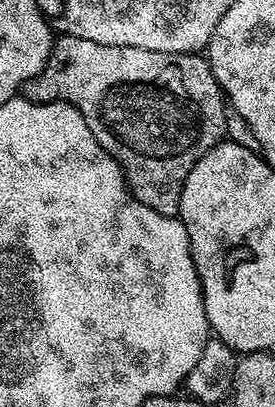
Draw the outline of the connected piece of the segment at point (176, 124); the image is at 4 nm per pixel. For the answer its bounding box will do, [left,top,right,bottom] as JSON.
[21,34,229,216]

